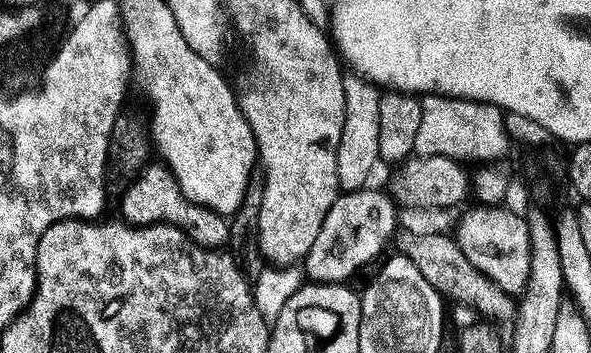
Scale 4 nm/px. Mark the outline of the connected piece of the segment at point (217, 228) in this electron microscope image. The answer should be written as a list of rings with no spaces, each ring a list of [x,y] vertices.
[[[158,166],[149,167],[145,172],[142,170],[124,188],[126,191],[125,196],[121,199],[120,218],[131,227],[155,227],[158,225],[178,227],[180,231],[184,231],[188,239],[195,241],[200,247],[224,248],[225,242],[229,239],[230,220],[207,207],[193,204],[184,196],[183,189],[177,184],[176,177],[168,167]]]

